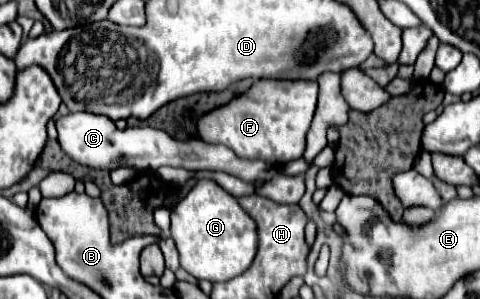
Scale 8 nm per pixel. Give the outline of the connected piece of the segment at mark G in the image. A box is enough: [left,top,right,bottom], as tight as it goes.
[170,179,257,281]

